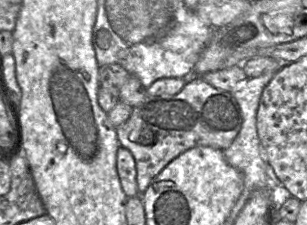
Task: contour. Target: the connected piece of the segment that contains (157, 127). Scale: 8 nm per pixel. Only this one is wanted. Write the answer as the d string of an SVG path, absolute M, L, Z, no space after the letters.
M196 77L175 95L151 96L146 93L144 101L134 107L129 119L116 129L120 145L128 149L135 159L138 191L144 193L152 180L183 152L197 146L208 146L221 151L229 148L242 122L240 107L231 92L215 88L202 77Z

